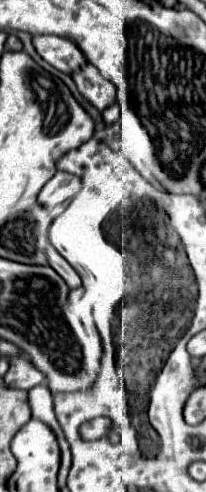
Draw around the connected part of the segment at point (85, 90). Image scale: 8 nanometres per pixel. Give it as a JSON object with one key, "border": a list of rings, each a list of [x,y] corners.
{"border":[[[85,64],[71,74],[79,92],[101,112],[115,102],[115,84],[105,80],[95,66]]]}

